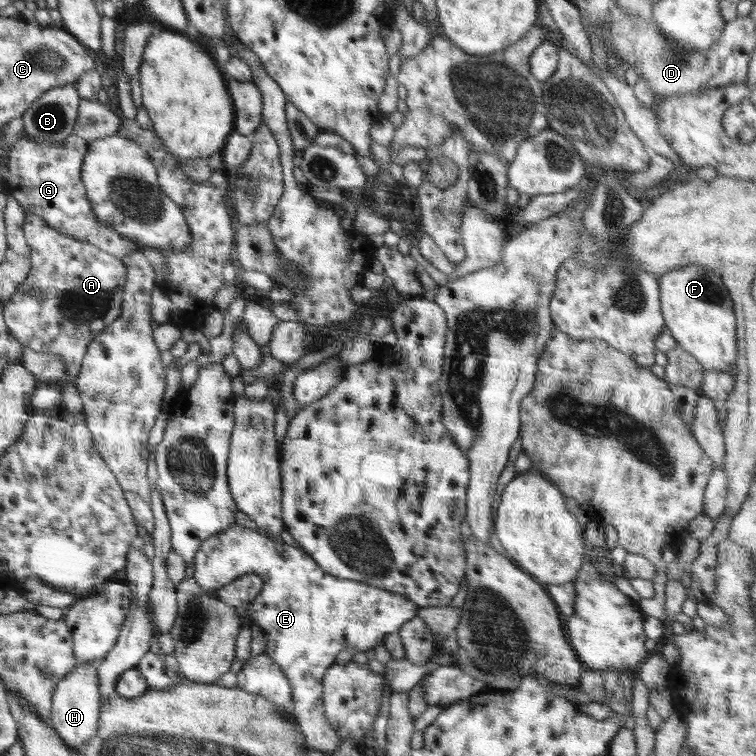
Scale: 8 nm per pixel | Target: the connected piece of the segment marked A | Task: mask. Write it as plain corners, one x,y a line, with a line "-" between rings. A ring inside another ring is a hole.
30,212
25,214
25,220
23,221
23,232
25,235
26,243
31,249
31,270
28,277
18,285
16,292
4,303
3,306
3,317
4,322
8,329
10,329
11,334
18,340
18,343
22,347
30,348
34,352
40,352
44,354
58,354
64,360
66,372
70,378
75,378
80,372
82,361
84,355
86,354
89,342
92,342
94,338
102,332
106,327
110,326
118,316
120,316
123,300
123,287
127,282
127,268
121,261
121,259
116,258
104,252
85,241
78,241
70,236
65,236
60,232
54,231
40,216
35,216

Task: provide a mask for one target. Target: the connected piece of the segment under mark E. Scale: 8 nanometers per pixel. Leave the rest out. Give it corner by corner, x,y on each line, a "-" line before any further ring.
237,524
203,540
196,551
194,564
193,577
206,591
216,591
244,575
258,575
263,580
262,590
246,606
247,612
250,612
249,618
265,632
267,643
264,653
282,669
293,686
294,717
299,732
304,736
305,746
321,753
334,753
341,746
342,739
330,727
322,707
322,677
326,669
335,663
341,650
354,654
366,652
383,643
388,633
398,632
405,622
416,615
419,606
386,589
332,576
324,572
304,550
284,542
278,543
258,531

